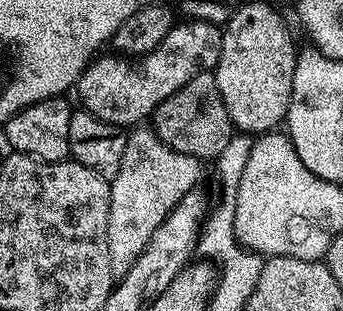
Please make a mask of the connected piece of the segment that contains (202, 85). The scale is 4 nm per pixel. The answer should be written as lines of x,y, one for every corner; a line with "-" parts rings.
209,71
195,75
195,79
183,83
175,95
163,99
151,115
151,128
167,147
176,153
196,157
202,163
217,158
235,136
235,126
223,103
223,95
219,95
217,78

